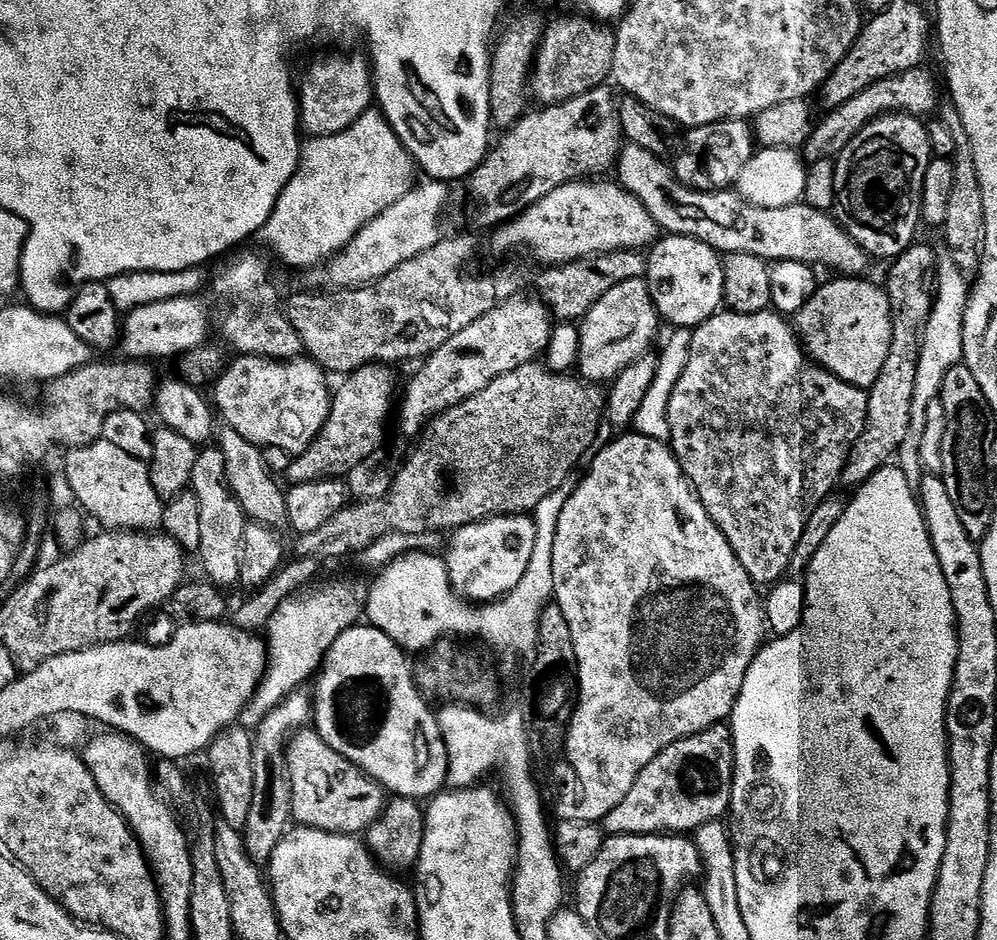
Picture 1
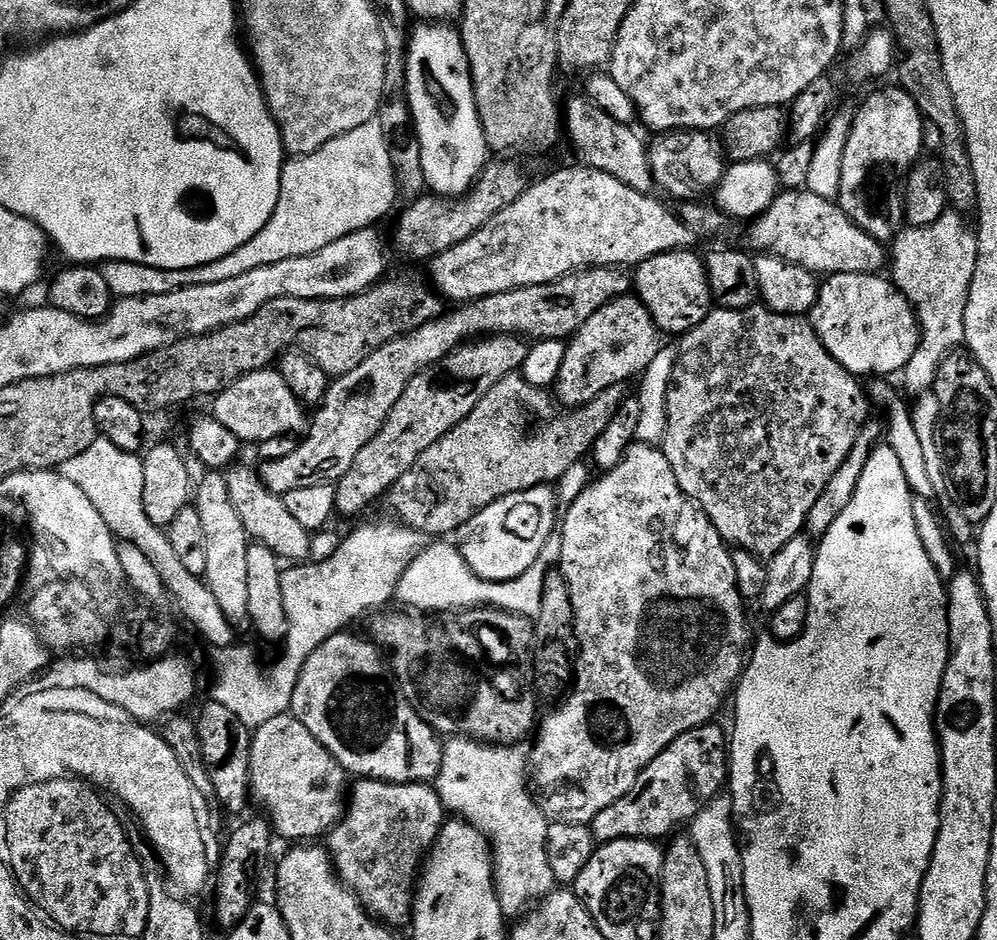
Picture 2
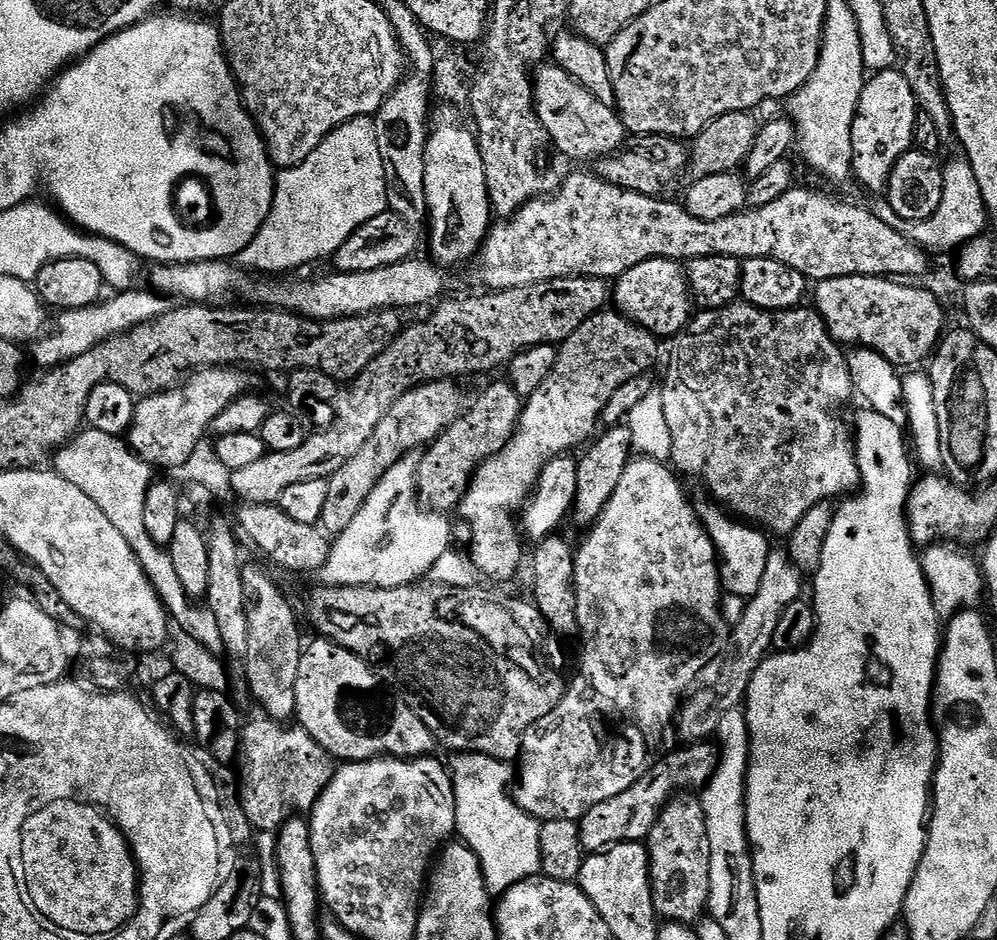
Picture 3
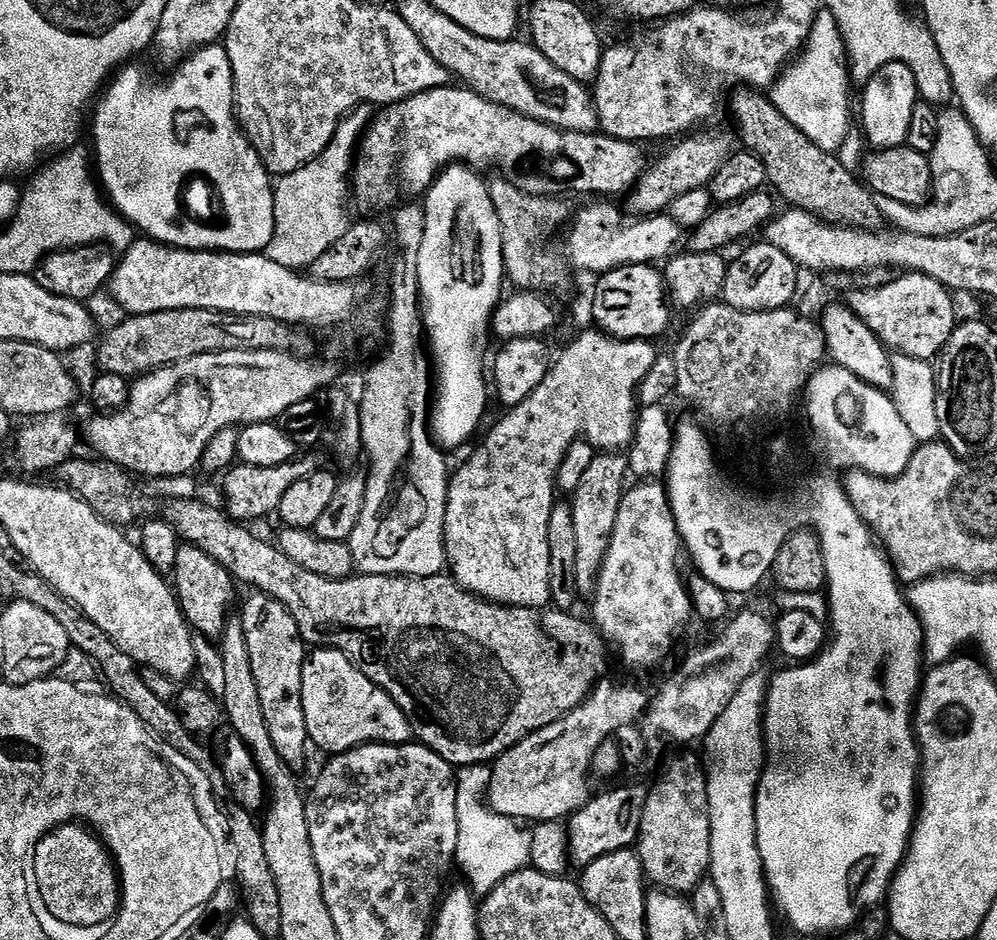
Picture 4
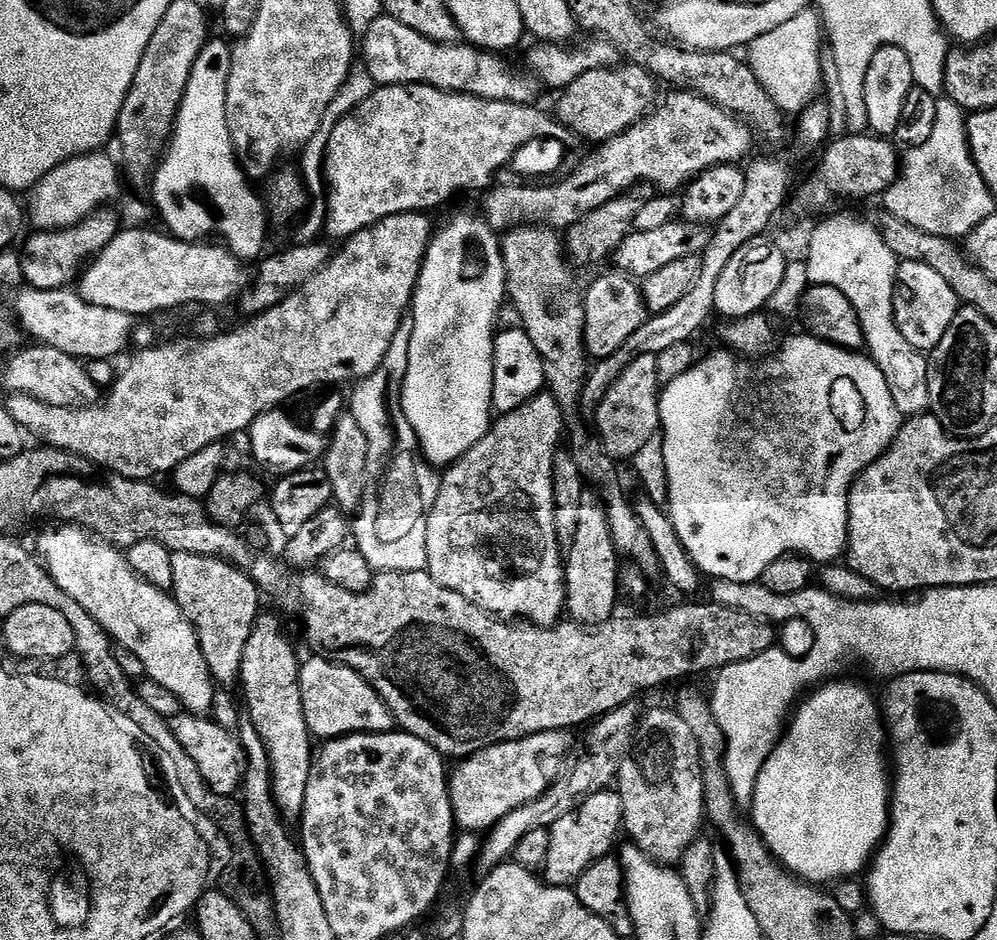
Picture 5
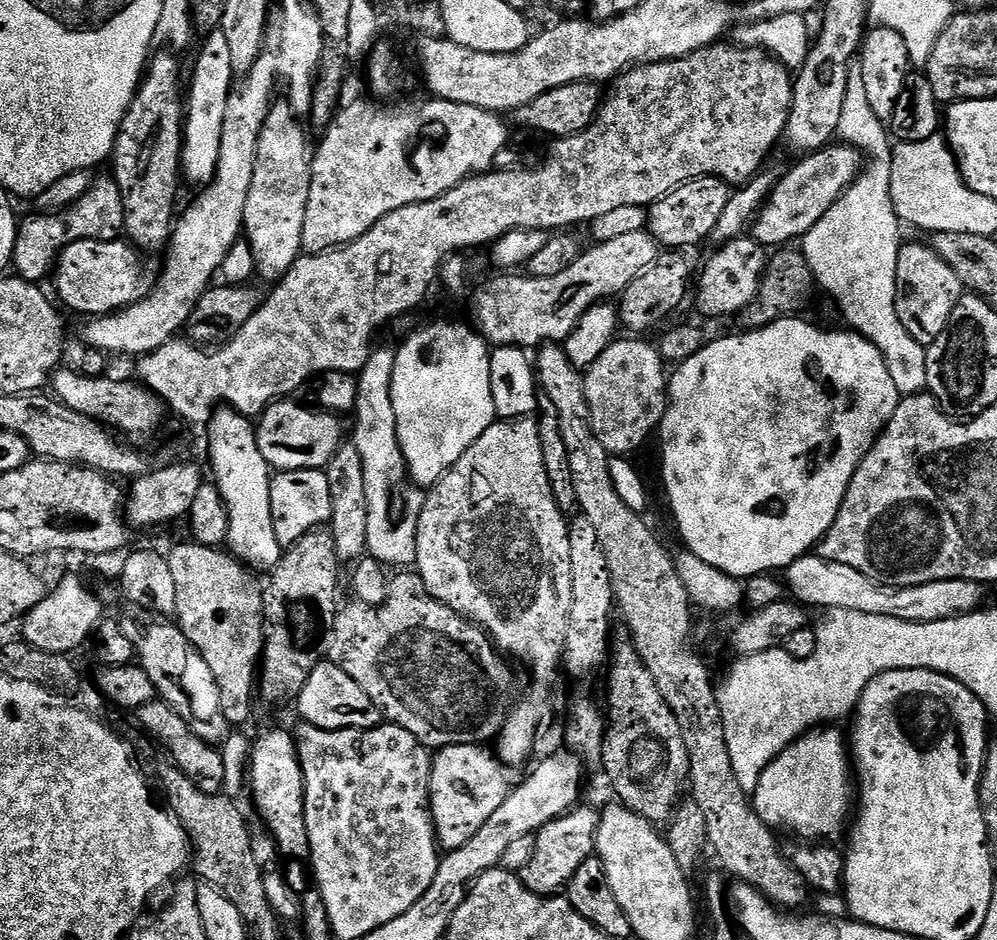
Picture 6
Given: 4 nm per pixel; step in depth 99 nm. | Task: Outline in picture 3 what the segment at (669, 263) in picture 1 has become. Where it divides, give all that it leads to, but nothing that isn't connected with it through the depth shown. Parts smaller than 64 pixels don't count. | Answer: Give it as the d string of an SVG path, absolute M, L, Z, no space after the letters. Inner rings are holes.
M664 258L638 262L638 266L615 277L614 308L621 316L628 317L657 338L679 336L694 315L694 301L688 291L685 265L679 260Z

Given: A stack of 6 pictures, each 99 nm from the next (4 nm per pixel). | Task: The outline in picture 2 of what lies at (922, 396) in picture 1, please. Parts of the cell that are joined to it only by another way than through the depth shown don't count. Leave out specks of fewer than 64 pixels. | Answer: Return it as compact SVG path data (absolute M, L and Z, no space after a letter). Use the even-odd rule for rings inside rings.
M945 210L942 218L938 218L938 222L930 222L930 226L901 228L890 248L890 268L892 264L890 279L900 289L900 293L912 303L912 307L916 310L916 318L920 322L918 350L914 350L914 358L910 358L902 373L905 388L903 391L912 398L933 391L942 362L959 349L956 347L964 344L970 282L974 282L974 270L978 266L978 238L973 225L971 228L964 220L967 219L961 213Z

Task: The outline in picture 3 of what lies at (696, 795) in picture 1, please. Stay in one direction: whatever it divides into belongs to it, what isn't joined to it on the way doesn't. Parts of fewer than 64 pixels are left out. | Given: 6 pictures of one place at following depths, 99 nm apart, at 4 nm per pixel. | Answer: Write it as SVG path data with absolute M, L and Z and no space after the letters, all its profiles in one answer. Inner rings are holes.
M692 742L684 747L688 748L680 748L669 756L661 755L661 760L657 759L633 784L622 790L622 794L606 798L606 802L598 802L598 806L586 810L578 822L585 853L602 852L614 844L647 841L660 812L677 795L678 790L703 789L718 766L720 749L712 742Z

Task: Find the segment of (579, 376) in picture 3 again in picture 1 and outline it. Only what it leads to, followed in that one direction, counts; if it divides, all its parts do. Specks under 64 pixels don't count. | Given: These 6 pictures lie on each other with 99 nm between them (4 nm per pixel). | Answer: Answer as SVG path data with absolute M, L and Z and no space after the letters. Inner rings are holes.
M647 279L631 280L622 282L622 286L614 286L606 298L599 300L587 312L579 325L579 375L588 382L615 380L622 370L626 370L626 366L630 366L630 362L638 362L638 358L650 351L659 328L662 328L662 321L650 298Z

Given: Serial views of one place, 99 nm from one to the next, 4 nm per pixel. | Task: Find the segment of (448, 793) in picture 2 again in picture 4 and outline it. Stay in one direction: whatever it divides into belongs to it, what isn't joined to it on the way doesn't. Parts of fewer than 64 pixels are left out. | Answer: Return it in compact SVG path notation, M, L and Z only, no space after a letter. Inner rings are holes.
M466 764L456 772L456 809L458 810L458 846L455 867L465 876L473 896L483 898L510 874L529 867L532 833L508 816L498 814L488 805L486 793L492 770L488 764Z

